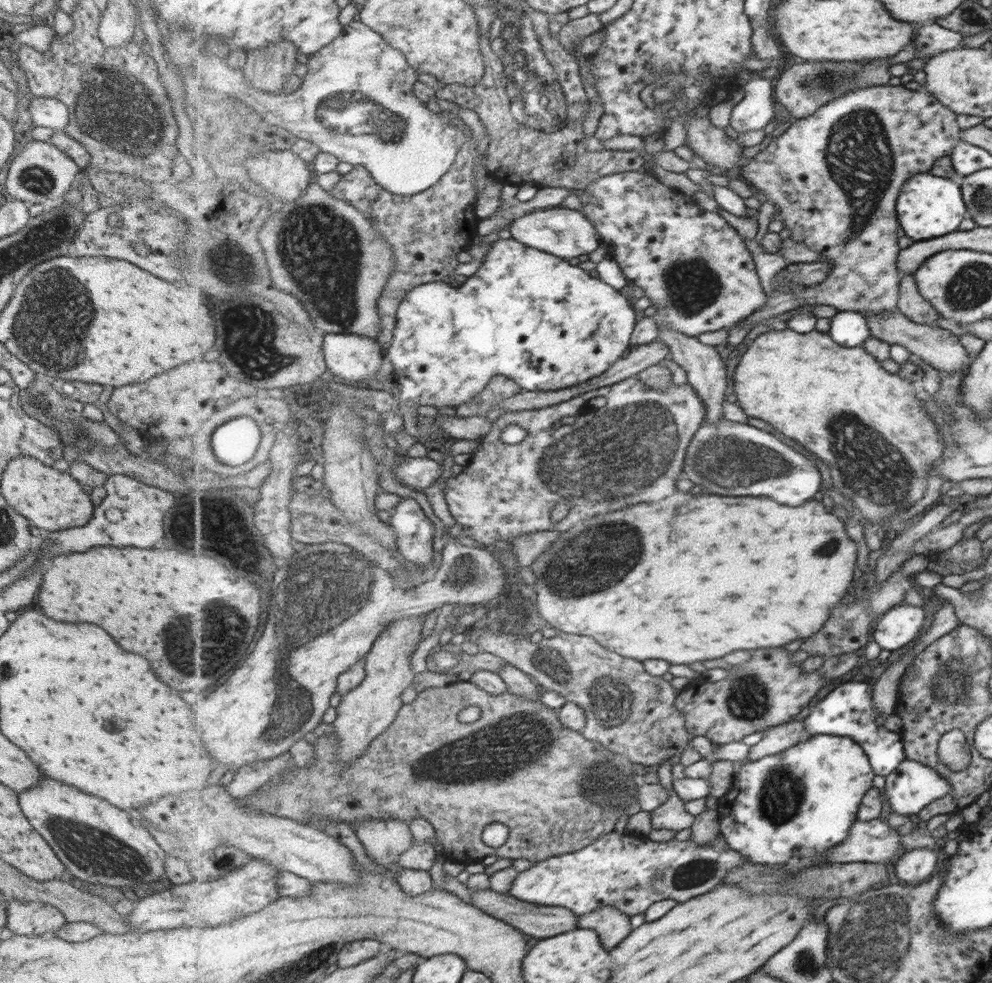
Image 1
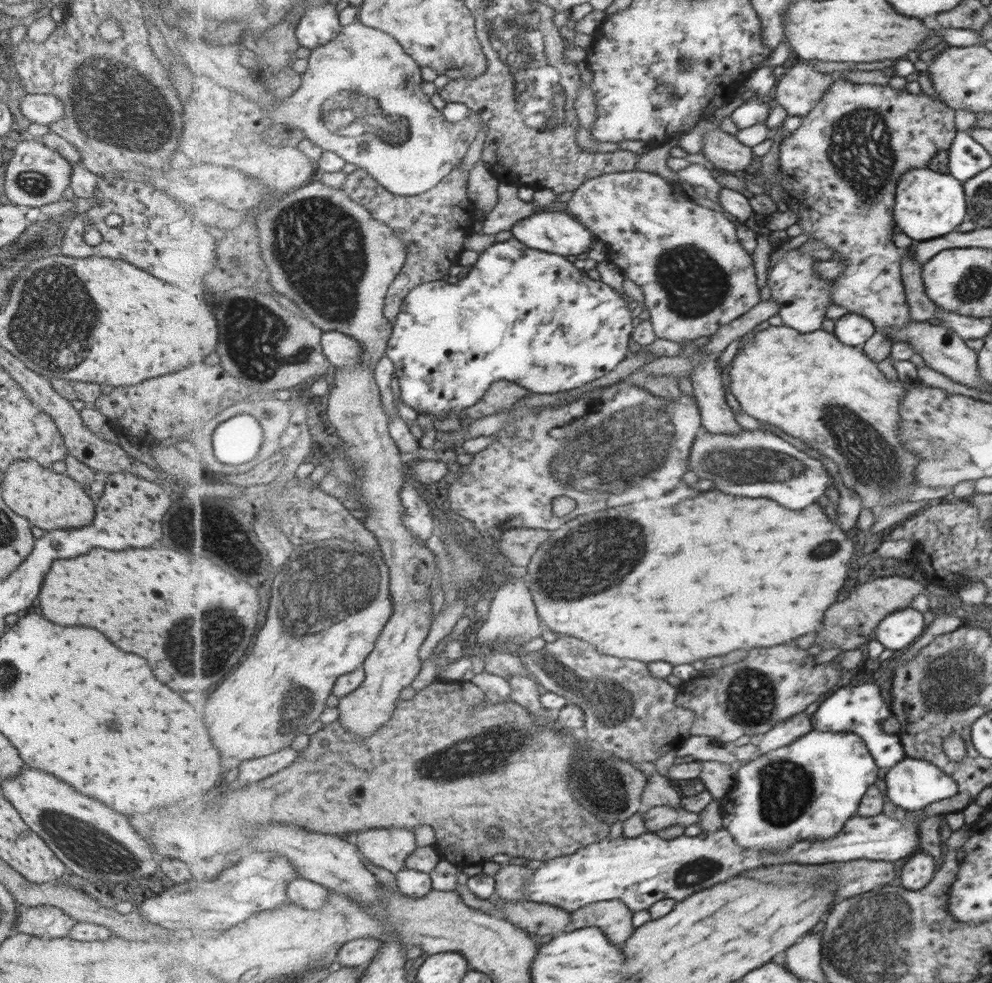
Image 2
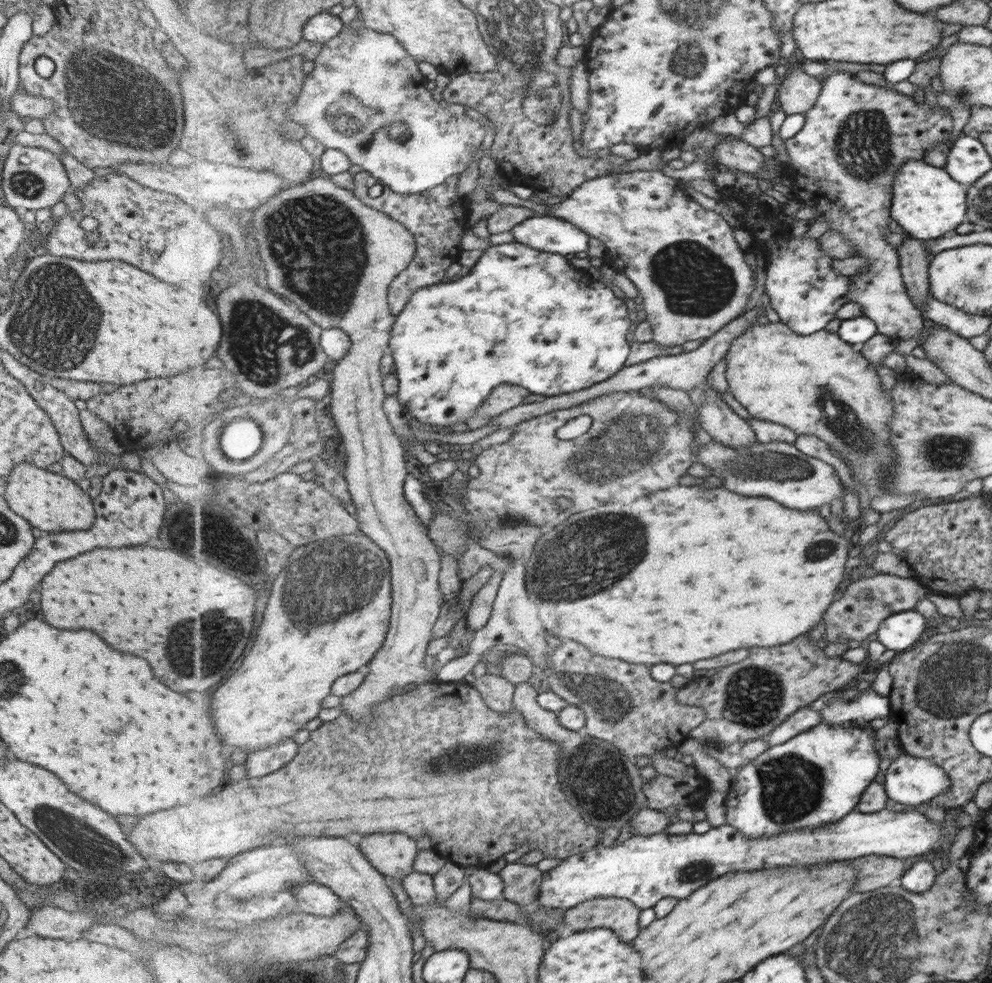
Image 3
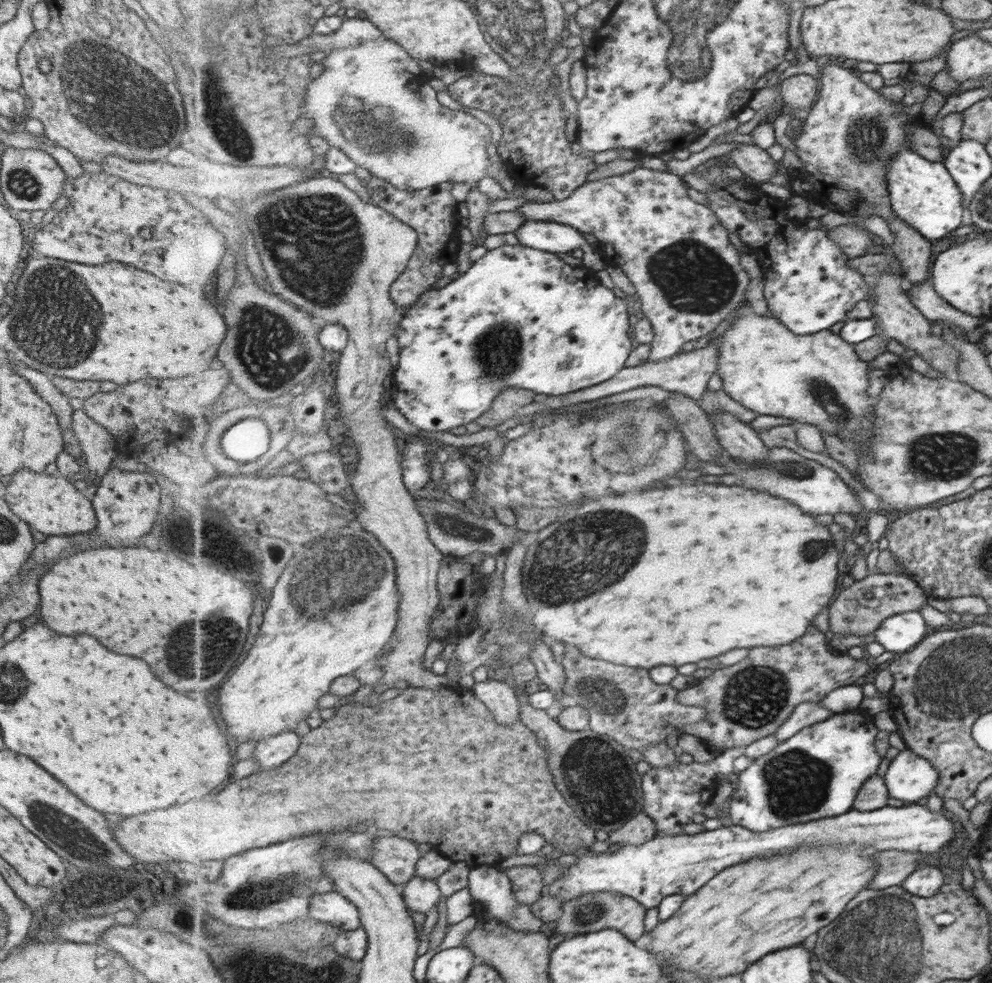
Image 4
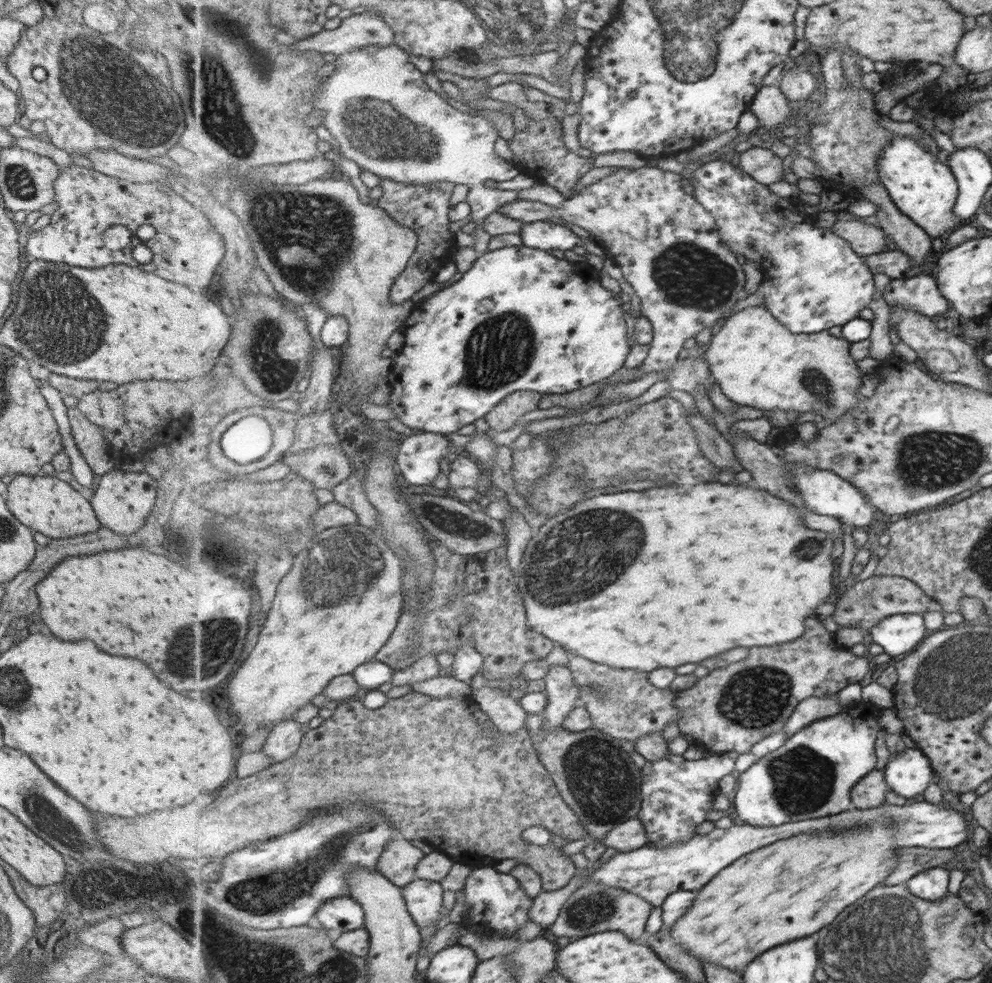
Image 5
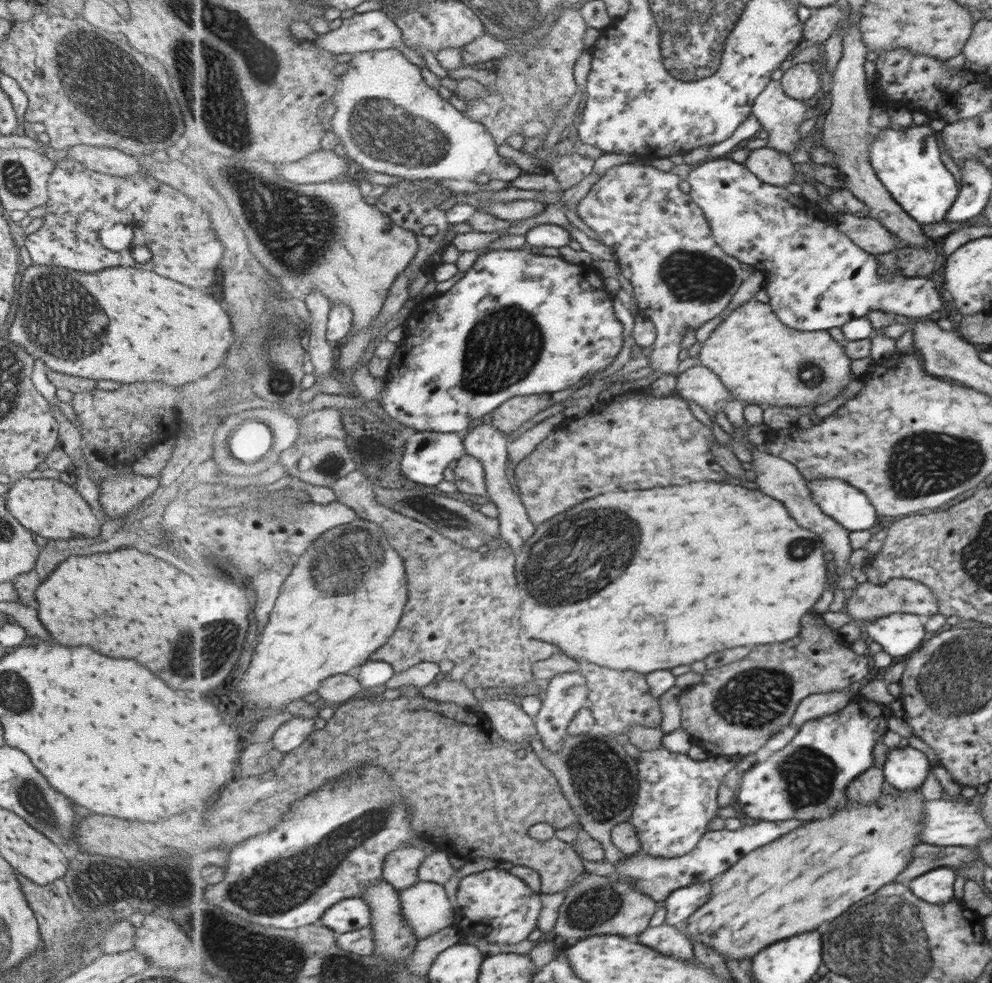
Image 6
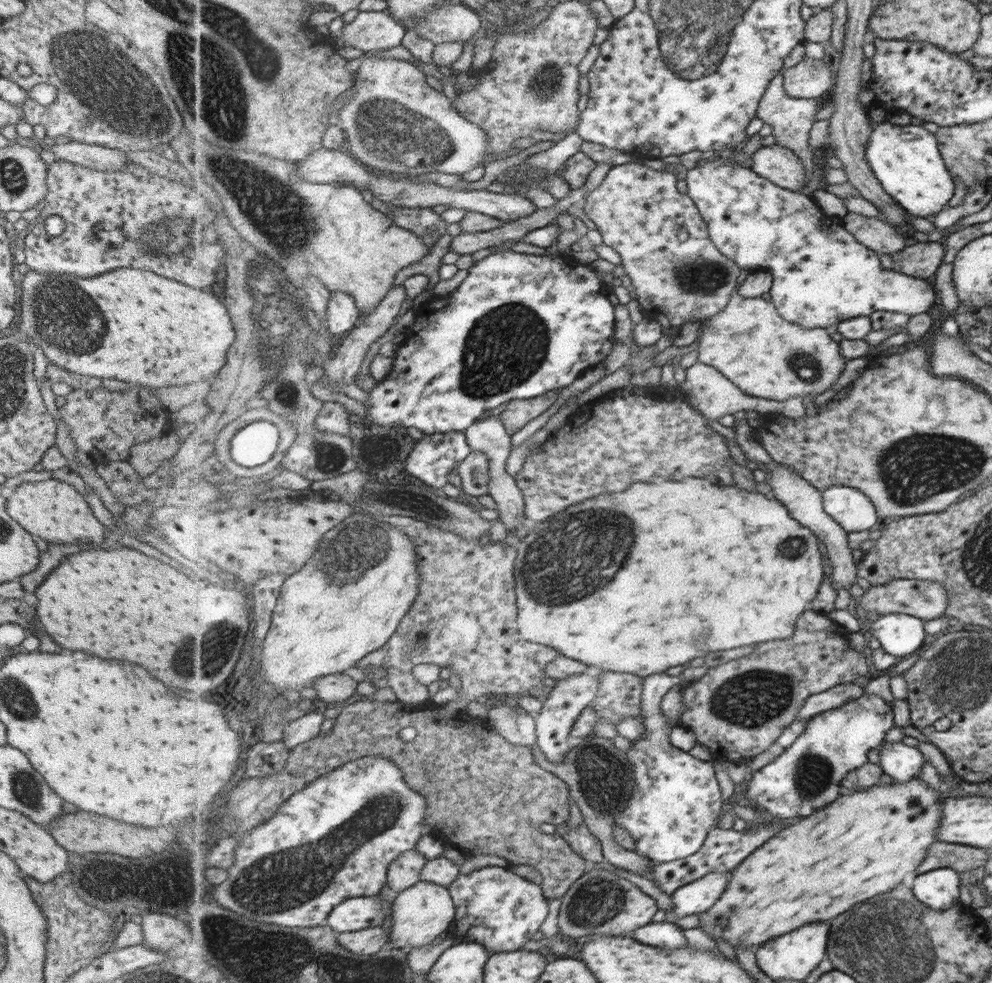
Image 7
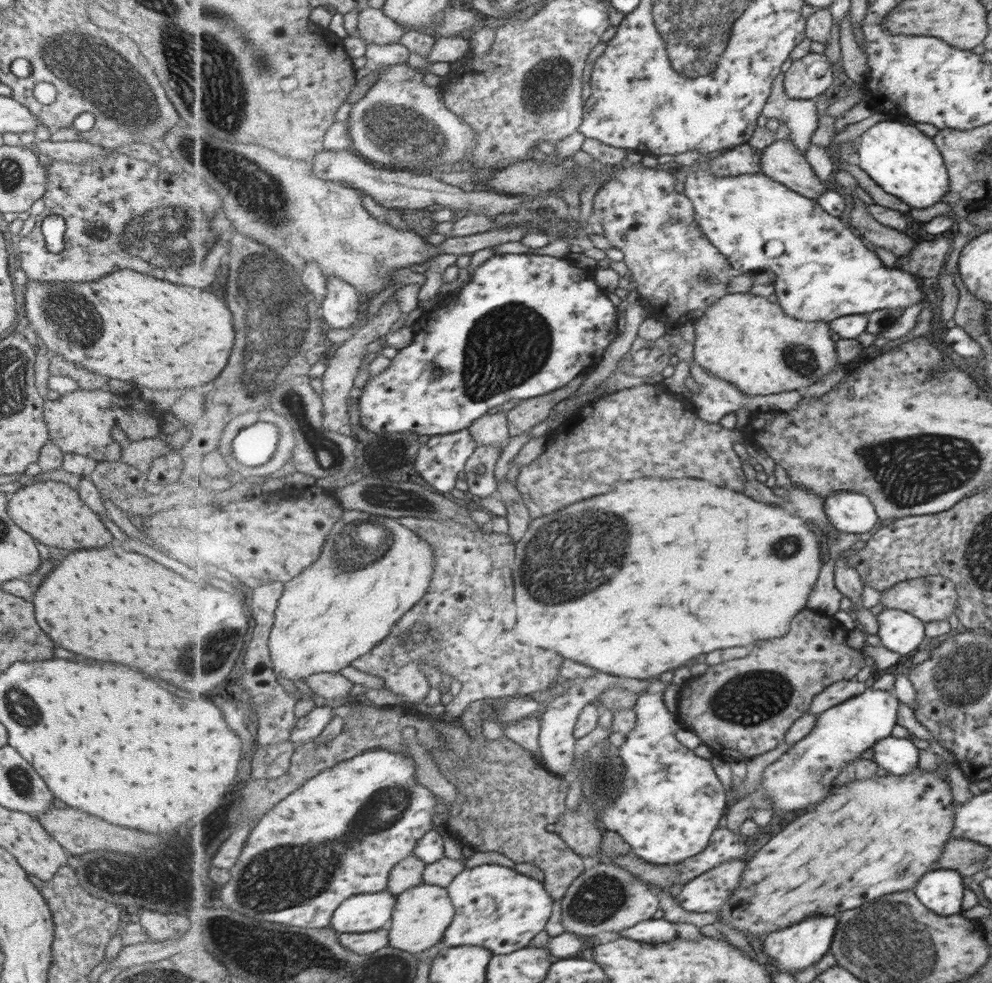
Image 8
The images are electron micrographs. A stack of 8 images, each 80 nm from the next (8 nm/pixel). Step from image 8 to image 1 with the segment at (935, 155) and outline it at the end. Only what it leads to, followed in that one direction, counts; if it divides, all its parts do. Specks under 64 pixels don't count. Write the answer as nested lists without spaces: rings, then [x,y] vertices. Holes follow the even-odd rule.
[[[931,171],[913,175],[905,181],[905,192],[901,192],[901,200],[897,200],[897,219],[905,237],[914,242],[925,241],[958,230],[957,226],[965,214],[965,203],[961,198],[963,193],[958,182],[934,175]]]

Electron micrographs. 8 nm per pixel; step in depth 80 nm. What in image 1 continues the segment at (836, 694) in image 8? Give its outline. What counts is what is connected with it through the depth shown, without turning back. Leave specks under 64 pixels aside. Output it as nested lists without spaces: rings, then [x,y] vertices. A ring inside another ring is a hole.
[[[805,720],[790,721],[766,731],[760,741],[751,747],[749,759],[761,760],[797,746],[811,736],[806,731]]]

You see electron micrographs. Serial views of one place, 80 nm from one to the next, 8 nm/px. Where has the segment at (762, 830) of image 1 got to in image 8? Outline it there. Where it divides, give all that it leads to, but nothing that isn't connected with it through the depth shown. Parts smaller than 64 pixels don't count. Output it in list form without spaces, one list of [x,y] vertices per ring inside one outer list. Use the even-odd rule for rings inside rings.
[[[867,688],[855,698],[822,712],[813,732],[796,742],[781,759],[766,768],[762,778],[762,787],[766,790],[773,810],[782,810],[784,814],[795,812],[795,810],[815,810],[825,798],[833,794],[833,790],[836,790],[836,779],[848,767],[848,764],[855,762],[863,750],[872,748],[875,743],[889,736],[897,718],[895,710],[897,710],[897,702],[891,694]]]

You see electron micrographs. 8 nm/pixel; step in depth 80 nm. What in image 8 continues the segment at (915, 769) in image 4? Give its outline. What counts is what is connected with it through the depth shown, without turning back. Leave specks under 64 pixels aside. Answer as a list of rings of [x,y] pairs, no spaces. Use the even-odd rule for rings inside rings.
[[[887,736],[872,746],[873,761],[888,774],[903,776],[917,767],[917,748],[903,738]]]

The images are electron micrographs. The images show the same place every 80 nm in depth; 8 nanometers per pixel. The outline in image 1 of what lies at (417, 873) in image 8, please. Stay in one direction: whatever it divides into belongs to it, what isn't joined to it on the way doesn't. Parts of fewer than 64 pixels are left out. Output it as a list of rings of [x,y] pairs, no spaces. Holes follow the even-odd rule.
[[[369,819],[361,821],[355,828],[356,836],[365,848],[367,855],[379,866],[395,865],[395,868],[401,869],[398,864],[400,856],[408,851],[415,842],[414,834],[410,824],[403,819]]]

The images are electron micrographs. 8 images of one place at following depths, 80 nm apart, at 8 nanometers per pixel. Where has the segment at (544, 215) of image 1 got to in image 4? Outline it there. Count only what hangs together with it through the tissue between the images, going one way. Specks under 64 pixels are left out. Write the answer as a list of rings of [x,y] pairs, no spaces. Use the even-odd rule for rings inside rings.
[[[526,220],[515,232],[520,244],[544,252],[584,252],[583,264],[595,271],[605,270],[606,258],[596,253],[580,230],[557,221]]]

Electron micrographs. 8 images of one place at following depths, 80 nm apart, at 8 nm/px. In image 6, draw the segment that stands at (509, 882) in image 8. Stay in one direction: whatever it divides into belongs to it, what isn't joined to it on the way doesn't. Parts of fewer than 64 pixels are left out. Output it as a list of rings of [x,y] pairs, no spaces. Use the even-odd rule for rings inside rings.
[[[485,870],[463,877],[456,892],[456,920],[464,936],[477,934],[487,942],[501,944],[519,944],[527,940],[529,932],[537,928],[543,901],[539,892],[535,892],[519,876],[510,871]]]

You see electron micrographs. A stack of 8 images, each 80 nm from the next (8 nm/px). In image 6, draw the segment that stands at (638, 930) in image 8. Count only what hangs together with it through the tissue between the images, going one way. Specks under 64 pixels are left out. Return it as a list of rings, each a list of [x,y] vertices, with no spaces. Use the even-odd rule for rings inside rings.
[[[650,926],[639,936],[641,944],[649,944],[651,948],[657,948],[659,952],[665,952],[667,956],[681,956],[681,960],[695,960],[693,942],[681,934],[677,928],[681,926]]]

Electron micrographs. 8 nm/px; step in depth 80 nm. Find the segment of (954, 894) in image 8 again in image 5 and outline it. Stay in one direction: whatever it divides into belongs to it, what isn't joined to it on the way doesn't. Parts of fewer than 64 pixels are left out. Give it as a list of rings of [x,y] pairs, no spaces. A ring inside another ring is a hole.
[[[941,867],[929,868],[911,876],[905,885],[913,896],[923,900],[941,899],[947,893],[947,872]]]

